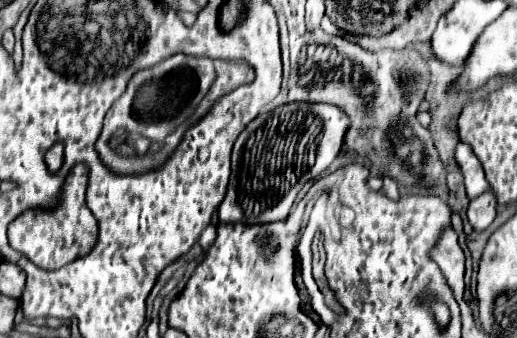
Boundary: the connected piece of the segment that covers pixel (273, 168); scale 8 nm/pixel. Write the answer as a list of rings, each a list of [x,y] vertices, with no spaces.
[[[292,102],[258,114],[234,144],[230,184],[218,208],[218,222],[272,224],[284,220],[300,188],[334,162],[348,128],[348,114],[324,102]]]

